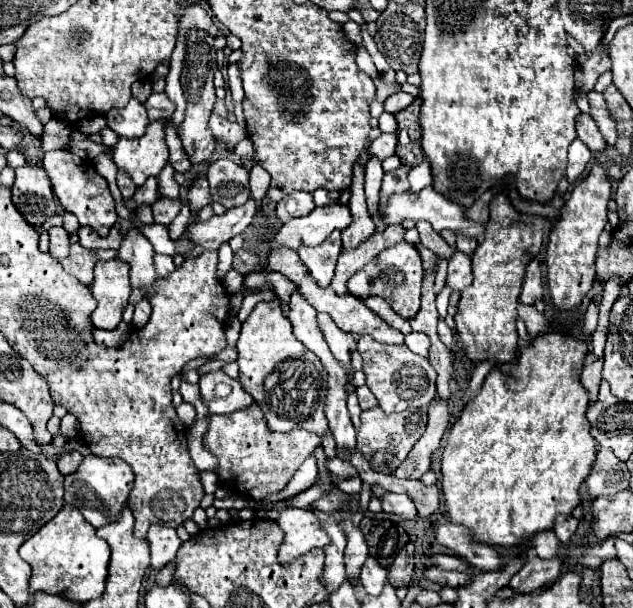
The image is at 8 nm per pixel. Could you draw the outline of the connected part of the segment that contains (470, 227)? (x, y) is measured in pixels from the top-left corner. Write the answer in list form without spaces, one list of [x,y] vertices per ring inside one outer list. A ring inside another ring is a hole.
[[[425,186],[421,192],[415,192],[415,194],[413,192],[391,194],[383,206],[379,204],[377,216],[381,220],[385,220],[387,224],[401,224],[403,220],[415,220],[415,222],[427,220],[437,232],[441,232],[441,230],[453,230],[453,232],[463,232],[467,236],[475,236],[475,238],[479,238],[481,232],[483,232],[483,224],[467,220],[465,214],[463,214],[463,208],[459,204],[451,202],[449,198],[445,198],[443,194],[439,194],[433,186]]]

